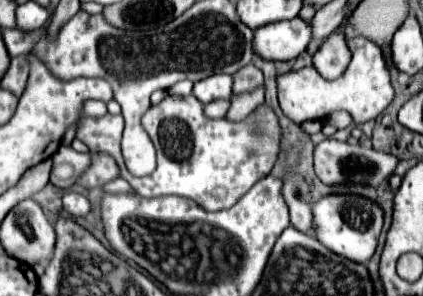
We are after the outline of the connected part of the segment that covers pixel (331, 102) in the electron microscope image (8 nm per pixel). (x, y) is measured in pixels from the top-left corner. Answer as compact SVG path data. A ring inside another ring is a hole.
M350 39L348 45L352 51L352 61L338 81L326 81L318 77L316 69L312 67L290 71L278 77L278 101L288 119L300 125L302 121L310 119L320 121L332 111L348 111L354 123L364 123L378 117L378 113L382 113L382 109L392 103L394 89L390 85L390 73L384 65L384 57L378 45L368 39Z

